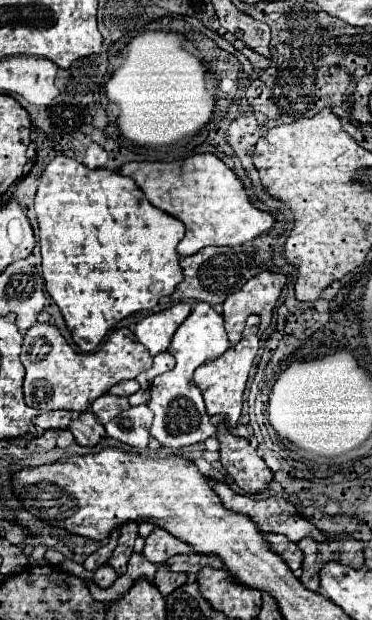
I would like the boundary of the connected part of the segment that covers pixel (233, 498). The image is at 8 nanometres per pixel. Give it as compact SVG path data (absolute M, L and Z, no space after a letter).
M216 483L214 485L214 491L218 493L218 497L222 499L222 503L224 503L226 509L232 509L232 511L238 511L242 515L248 515L264 533L280 533L280 535L286 535L288 541L292 541L292 543L298 543L304 537L310 537L314 541L328 541L326 535L322 531L318 531L308 519L304 519L298 513L298 509L292 503L288 503L286 499L268 497L264 501L256 501L250 495L238 495L238 493L234 493L226 483Z

